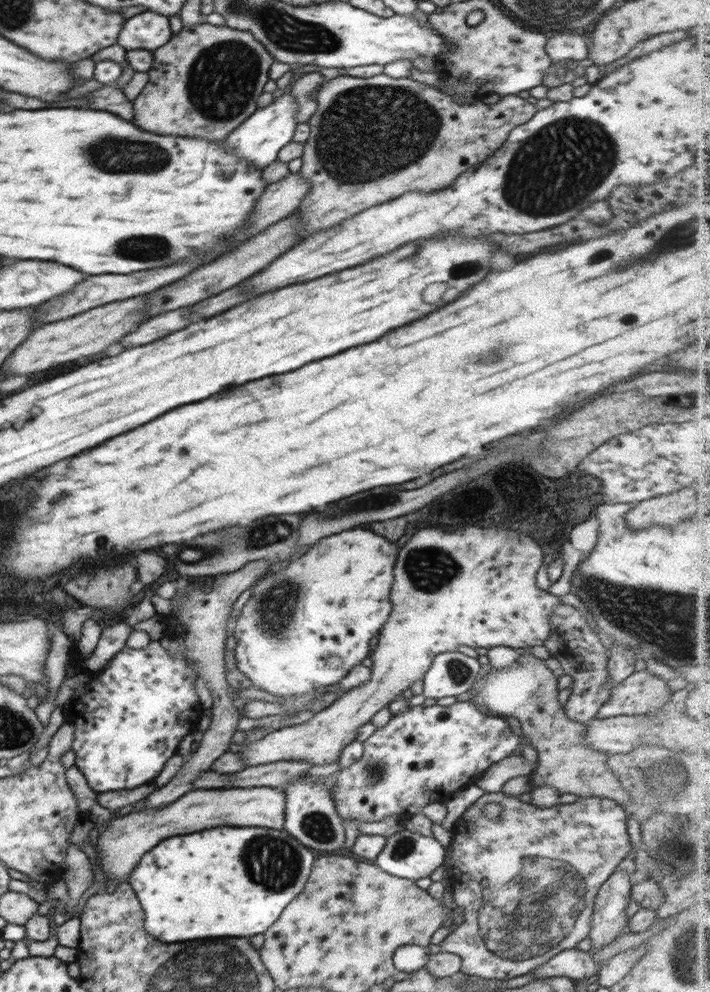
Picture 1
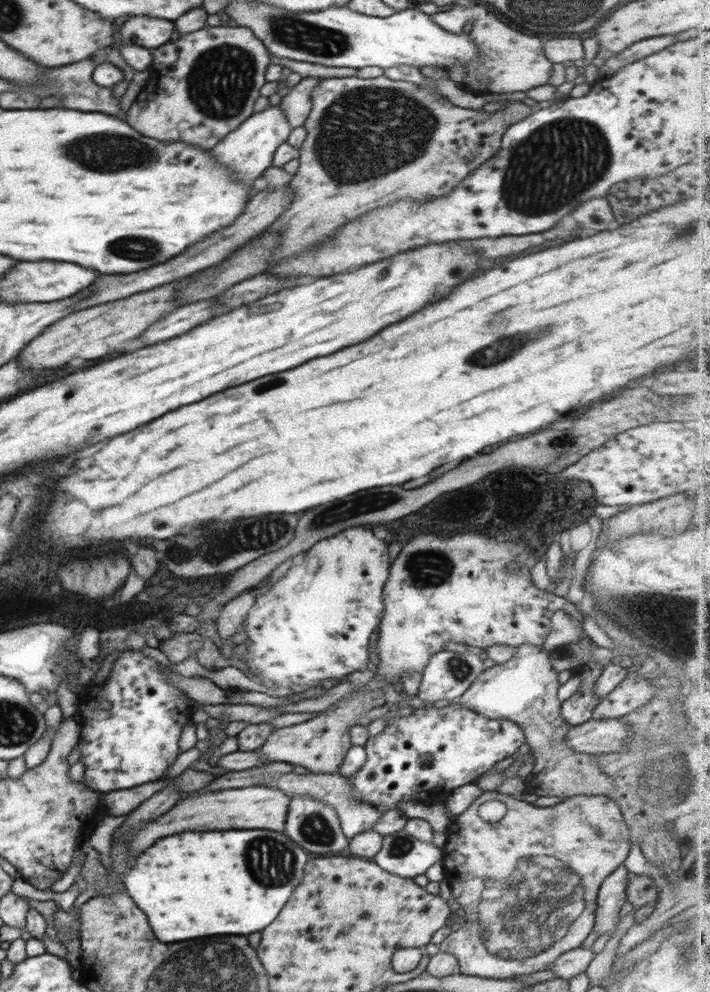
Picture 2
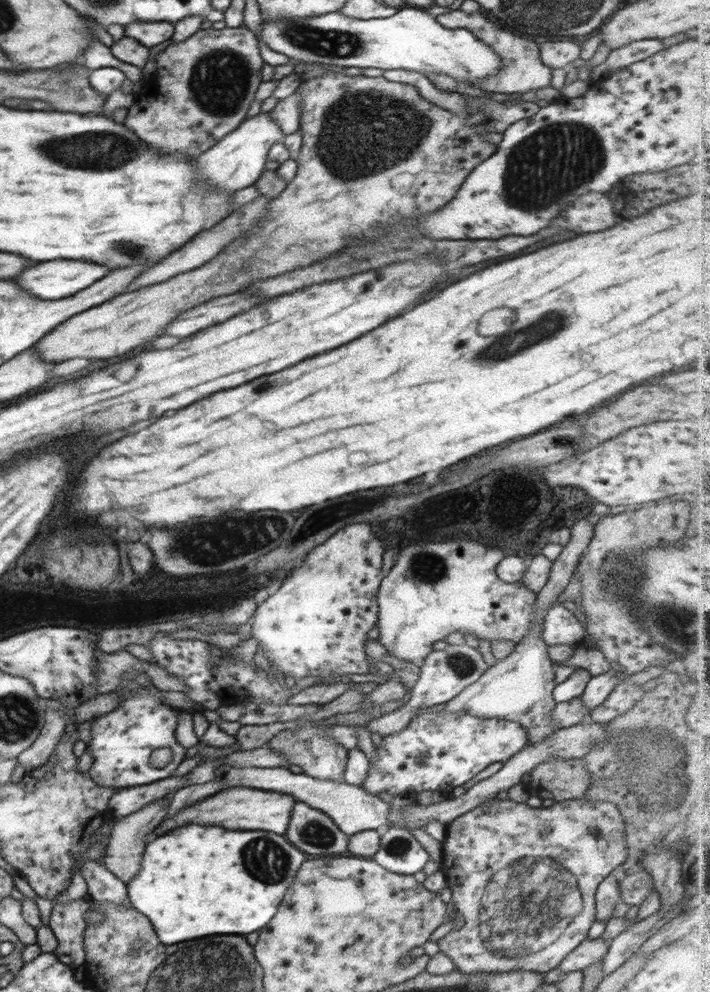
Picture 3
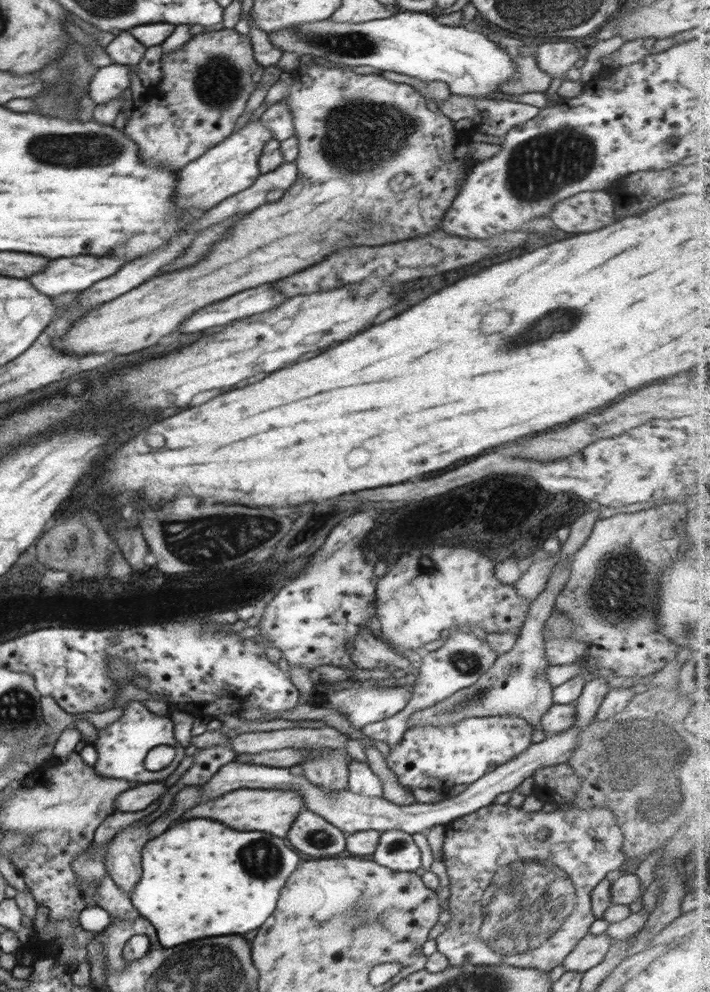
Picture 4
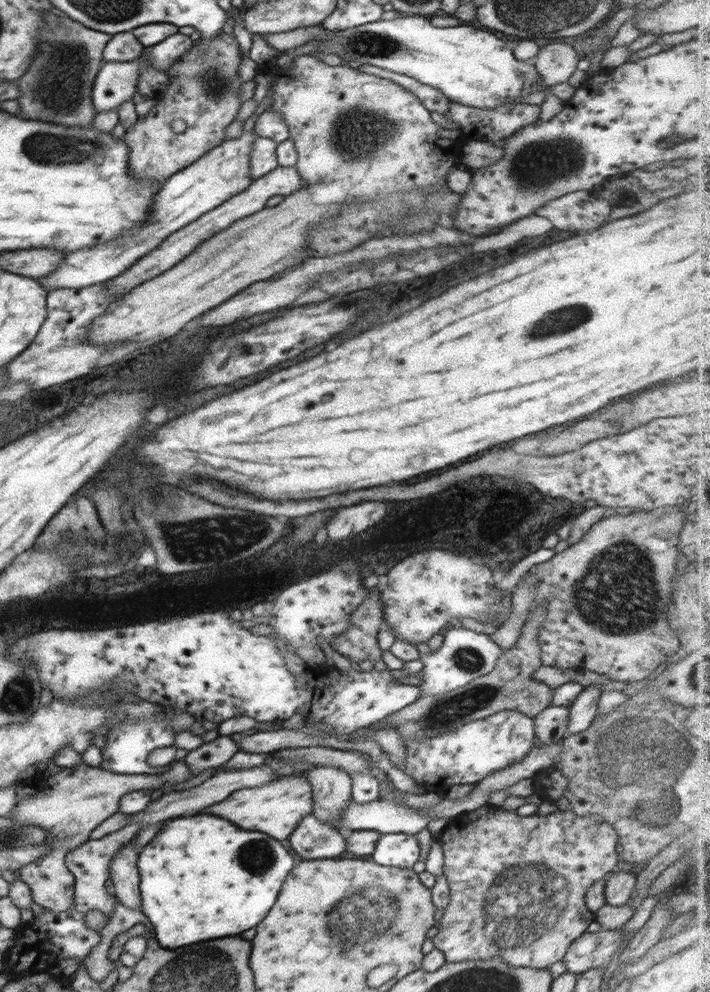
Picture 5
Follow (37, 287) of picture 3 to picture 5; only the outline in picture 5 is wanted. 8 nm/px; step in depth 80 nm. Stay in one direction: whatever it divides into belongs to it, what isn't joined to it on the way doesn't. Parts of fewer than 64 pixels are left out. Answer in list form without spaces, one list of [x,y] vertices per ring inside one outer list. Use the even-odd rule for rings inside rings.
[[[255,130],[253,132],[243,132],[236,139],[224,140],[202,155],[198,161],[167,178],[153,196],[153,203],[149,208],[149,217],[145,220],[144,228],[139,228],[134,238],[130,234],[122,234],[114,242],[76,250],[66,256],[62,266],[48,276],[38,278],[38,282],[47,291],[51,291],[55,288],[81,289],[92,284],[110,281],[143,256],[158,248],[173,232],[184,228],[206,212],[214,210],[226,200],[246,190],[254,180],[249,171],[250,151],[254,139],[260,137]]]

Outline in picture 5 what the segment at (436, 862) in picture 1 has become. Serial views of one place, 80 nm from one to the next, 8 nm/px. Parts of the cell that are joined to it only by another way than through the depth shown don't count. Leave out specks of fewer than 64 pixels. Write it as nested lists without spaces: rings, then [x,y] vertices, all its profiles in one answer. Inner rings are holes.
[[[381,834],[372,853],[372,861],[392,868],[412,869],[419,860],[417,835]]]

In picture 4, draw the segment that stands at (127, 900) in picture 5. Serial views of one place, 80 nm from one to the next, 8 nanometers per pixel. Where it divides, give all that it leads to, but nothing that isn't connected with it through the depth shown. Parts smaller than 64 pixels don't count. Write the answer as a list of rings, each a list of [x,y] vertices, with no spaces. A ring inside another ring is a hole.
[[[131,824],[122,828],[107,846],[104,858],[107,874],[128,897],[142,876],[140,858],[142,858],[142,848],[148,842],[146,826],[148,824],[134,828]]]

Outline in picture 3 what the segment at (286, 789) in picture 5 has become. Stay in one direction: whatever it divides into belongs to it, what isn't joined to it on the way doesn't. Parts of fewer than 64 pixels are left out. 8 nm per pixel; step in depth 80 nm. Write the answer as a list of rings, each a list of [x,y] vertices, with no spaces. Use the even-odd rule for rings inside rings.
[[[232,788],[232,790],[224,790],[210,798],[206,798],[204,802],[198,802],[194,806],[184,808],[182,812],[178,812],[172,820],[162,822],[162,826],[158,826],[158,834],[170,832],[172,828],[184,826],[184,824],[218,824],[224,828],[236,828],[236,830],[244,830],[244,828],[252,828],[252,830],[270,830],[274,834],[284,835],[288,828],[292,814],[292,808],[296,800],[292,795],[280,794],[280,792],[266,792],[266,790],[256,790],[256,788]]]

